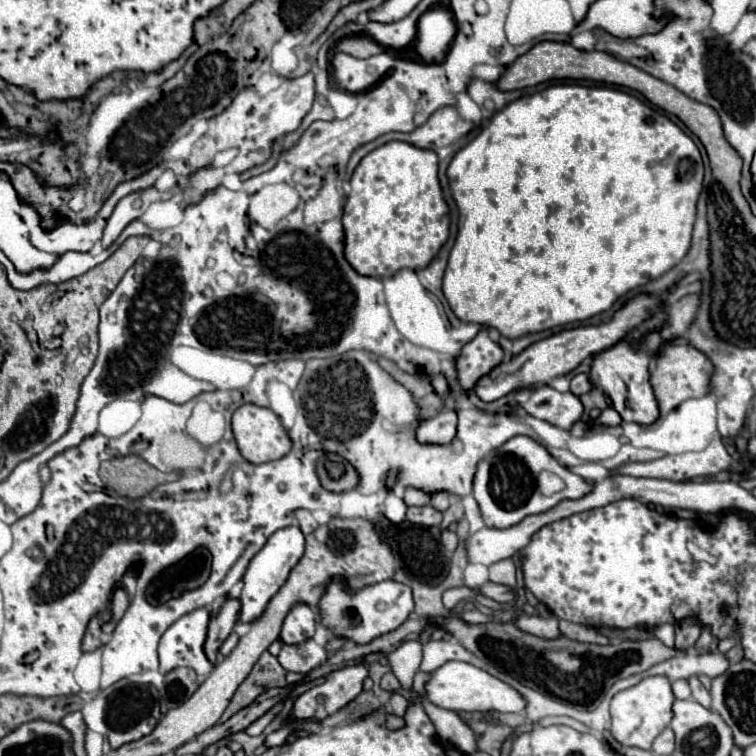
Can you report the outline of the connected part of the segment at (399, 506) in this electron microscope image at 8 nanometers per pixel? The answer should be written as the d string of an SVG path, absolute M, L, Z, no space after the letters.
M388 491L384 505L386 505L386 511L384 511L386 519L388 519L390 523L394 523L394 525L400 525L400 523L404 521L406 509L408 509L408 507L404 505L404 501L400 499L400 495L394 493L394 491Z

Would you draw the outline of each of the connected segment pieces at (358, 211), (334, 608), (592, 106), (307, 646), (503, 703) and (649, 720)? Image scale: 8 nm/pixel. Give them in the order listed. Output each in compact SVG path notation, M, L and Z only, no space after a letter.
M390 141L368 153L350 179L352 191L346 197L342 225L344 225L344 257L350 267L364 277L390 277L400 269L420 271L440 251L448 239L448 205L438 183L438 157L434 151L414 149L402 141Z
M334 579L320 605L320 617L322 625L334 631L340 637L352 639L354 643L370 643L374 637L380 637L382 633L394 631L398 625L402 625L408 619L408 613L414 611L414 599L412 599L412 589L404 583L398 581L382 581L378 585L370 585L360 591L348 591L346 583Z
M554 85L540 93L520 97L496 111L480 135L460 149L446 171L452 199L458 205L458 237L450 251L448 267L444 273L444 297L454 315L464 323L498 329L508 339L518 339L530 333L540 333L556 325L590 319L608 311L614 301L628 291L648 283L670 271L688 251L692 227L696 221L696 201L702 191L704 165L696 143L668 117L650 109L640 99L608 87L580 87L580 85Z
M304 641L302 645L284 645L278 655L278 661L286 671L308 673L310 669L326 661L326 657L328 653L324 651L324 647L316 645L314 641Z
M448 661L442 669L436 669L426 683L426 697L430 703L452 709L452 711L470 711L470 713L522 713L526 709L526 699L508 683L490 675L484 669L478 669L464 661Z
M646 677L638 685L616 693L610 703L610 715L612 715L612 729L610 731L612 731L614 739L626 747L652 749L654 739L670 723L672 701L674 701L674 695L670 689L670 681L666 677Z

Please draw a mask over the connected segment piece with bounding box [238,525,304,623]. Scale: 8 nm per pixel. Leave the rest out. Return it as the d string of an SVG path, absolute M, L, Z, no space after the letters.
M296 525L284 527L268 539L264 549L258 551L254 559L250 561L246 575L244 575L244 587L240 595L240 617L238 617L242 623L252 623L258 617L262 617L266 605L278 593L278 589L286 583L292 567L300 561L302 555L304 555L304 535Z

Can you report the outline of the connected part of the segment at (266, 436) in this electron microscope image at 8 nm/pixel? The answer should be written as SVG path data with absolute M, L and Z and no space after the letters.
M252 403L238 407L232 415L232 431L234 431L234 437L236 437L242 457L254 465L276 461L292 449L292 439L288 437L286 429L282 427L278 415L274 415L274 411L270 411L266 407L258 407Z

